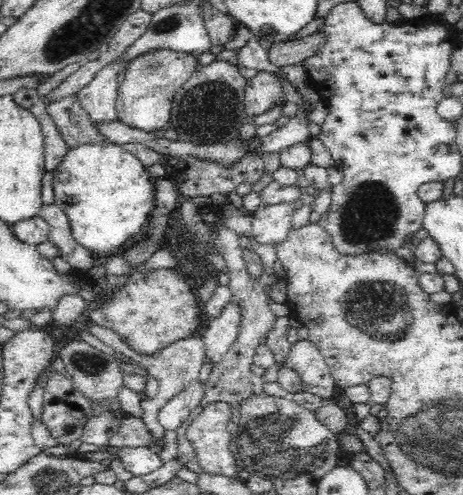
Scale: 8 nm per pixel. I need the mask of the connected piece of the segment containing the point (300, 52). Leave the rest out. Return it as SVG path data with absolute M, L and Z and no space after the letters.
M316 31L304 38L268 47L268 57L270 62L278 67L300 64L302 60L316 54L324 46L324 42L324 31Z

